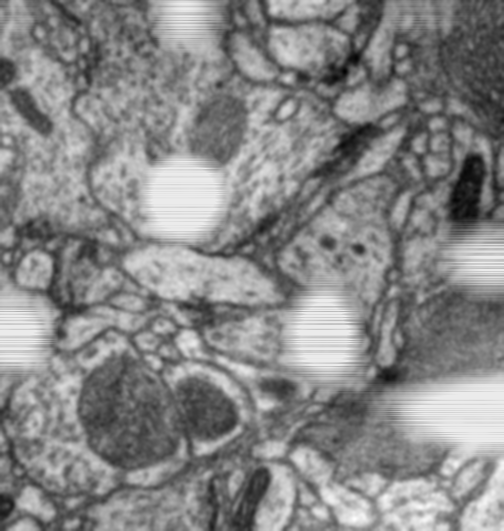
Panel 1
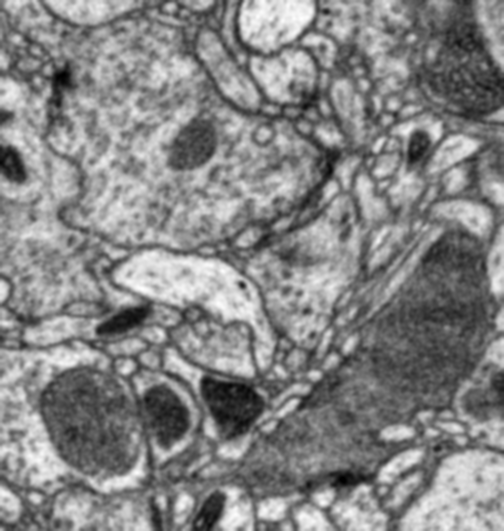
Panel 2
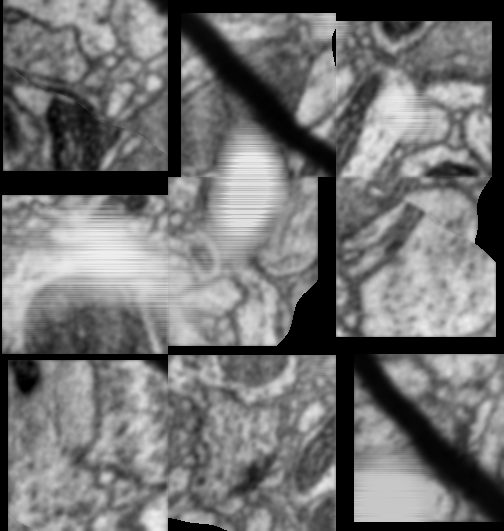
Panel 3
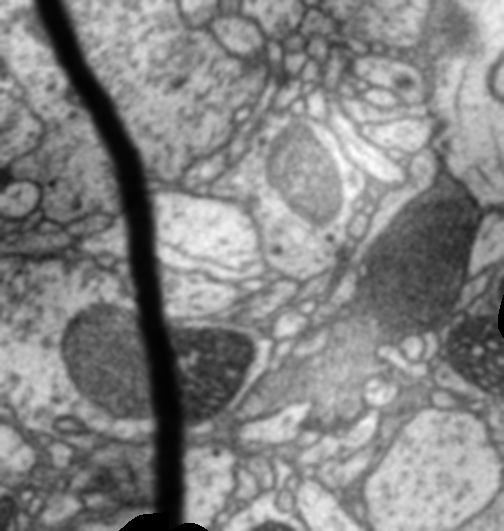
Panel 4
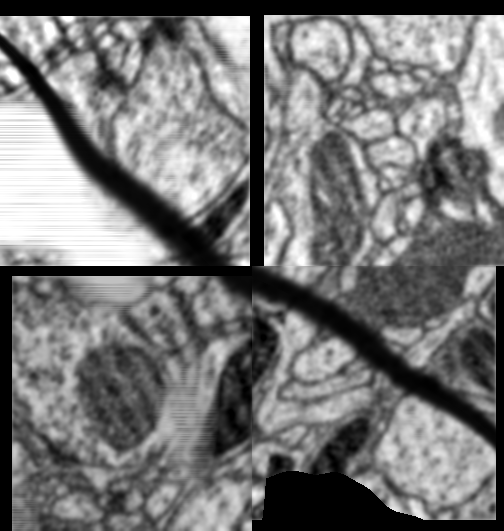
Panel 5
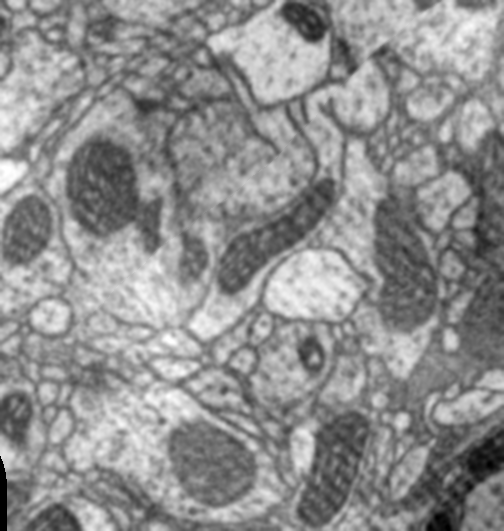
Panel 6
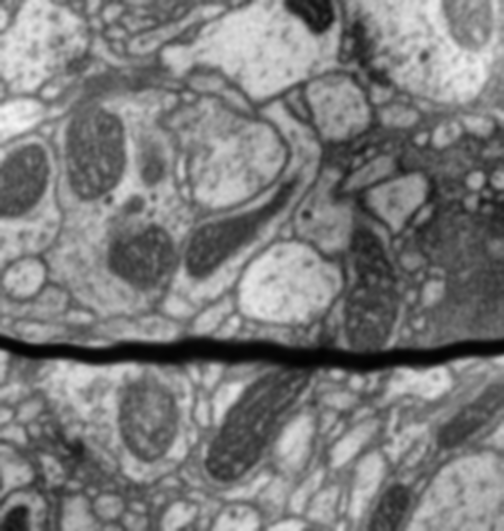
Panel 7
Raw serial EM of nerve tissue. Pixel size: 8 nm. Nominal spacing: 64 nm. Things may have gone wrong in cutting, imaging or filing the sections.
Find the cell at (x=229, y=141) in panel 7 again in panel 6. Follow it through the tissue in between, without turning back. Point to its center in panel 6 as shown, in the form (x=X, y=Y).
(x=229, y=176)

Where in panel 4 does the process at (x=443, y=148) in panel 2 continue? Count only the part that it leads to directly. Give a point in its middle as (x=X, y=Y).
(x=409, y=135)

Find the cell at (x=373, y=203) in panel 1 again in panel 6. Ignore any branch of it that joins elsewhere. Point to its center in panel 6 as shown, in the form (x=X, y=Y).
(x=376, y=229)

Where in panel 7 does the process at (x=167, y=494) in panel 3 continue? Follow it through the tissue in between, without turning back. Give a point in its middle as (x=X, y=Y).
(x=288, y=282)

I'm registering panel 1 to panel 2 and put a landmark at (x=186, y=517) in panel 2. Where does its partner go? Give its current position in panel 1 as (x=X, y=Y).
(x=234, y=498)

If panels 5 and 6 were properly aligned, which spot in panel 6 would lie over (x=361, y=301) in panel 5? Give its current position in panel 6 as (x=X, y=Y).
(x=461, y=358)

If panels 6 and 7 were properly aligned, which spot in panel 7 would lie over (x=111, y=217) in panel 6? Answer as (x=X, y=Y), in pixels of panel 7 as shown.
(x=105, y=175)

